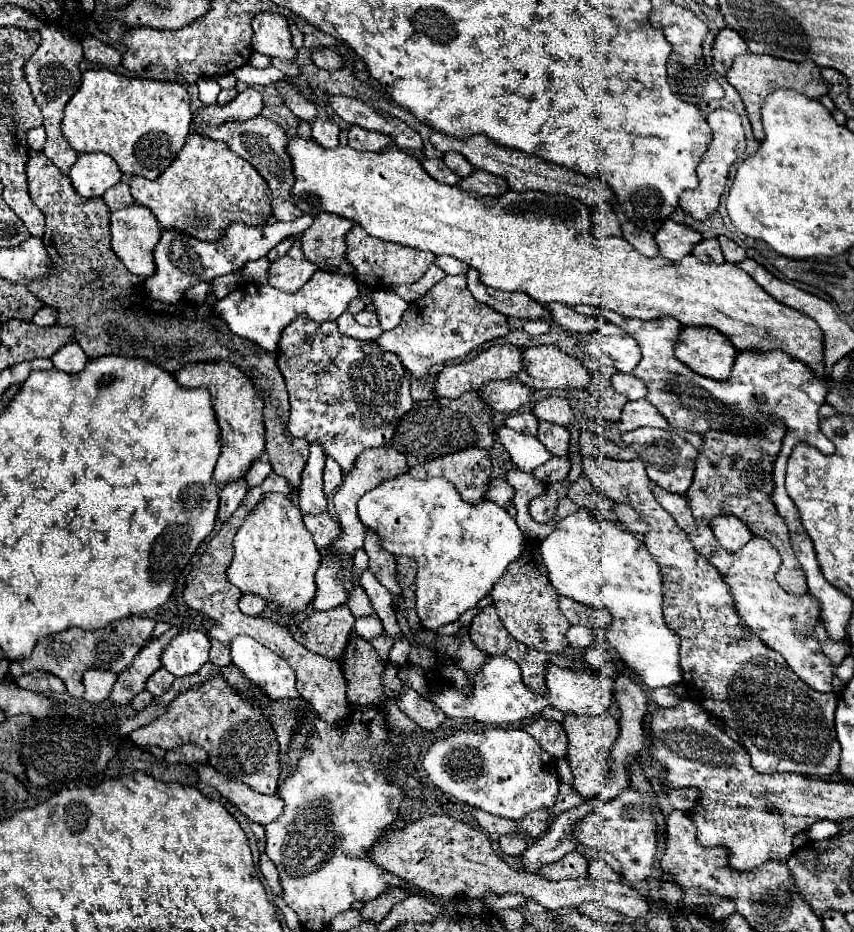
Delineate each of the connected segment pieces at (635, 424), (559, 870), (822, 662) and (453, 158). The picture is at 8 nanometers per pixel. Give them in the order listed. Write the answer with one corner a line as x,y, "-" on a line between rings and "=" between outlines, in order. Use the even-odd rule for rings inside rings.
629,400
623,406
623,414
617,420
617,426
621,432
629,432
643,426
653,426
653,428
663,428
663,430
669,428
669,424
665,424
665,418
647,400
635,400
635,402
=
569,852
561,860
545,864
539,868
539,876
547,880
567,880
567,878
583,878
587,876
587,860
579,852
=
653,484
653,494
655,494
657,502
687,532
687,536
691,538
695,550
701,556
705,556
717,568
717,572
723,576
723,580
727,582
727,586
731,590
735,610
741,616
741,620
747,624
747,628
751,628
759,636
759,640
763,644
767,644
769,648
781,652
783,658
787,660
789,668
805,684
809,684
811,688
815,688
819,692
831,692
833,690
831,680
835,676
833,664
829,662
827,656
823,656
821,644
815,638
815,624
819,622
819,602
809,594
793,596
793,594
785,592
777,584
775,574
777,574
777,570
781,566
781,556
775,550
775,546
765,542
759,536
753,536
741,550
729,552
717,542
717,538
713,536
713,532
709,528
709,524
691,514
691,508
689,508
685,496
671,494
671,492
663,490
663,488
659,488
657,484
=
447,152
443,156
443,162
447,164
447,168
451,172
455,172
461,178
465,178
465,176
469,176
473,172
473,166
469,166
469,162
461,154
457,154
457,152

